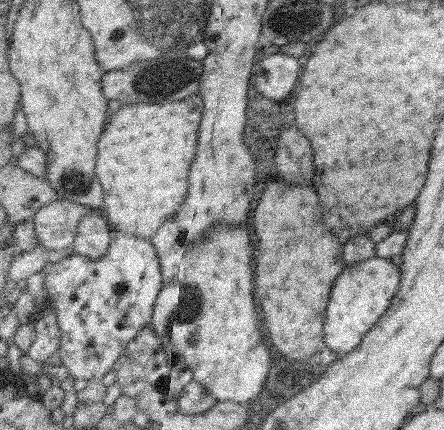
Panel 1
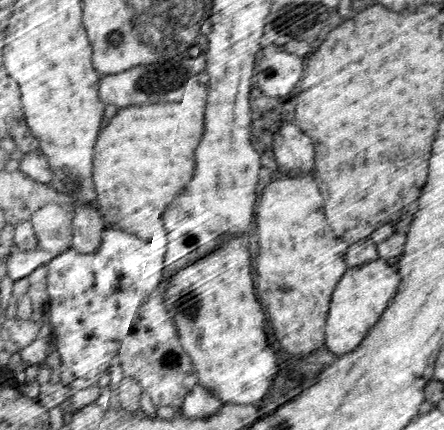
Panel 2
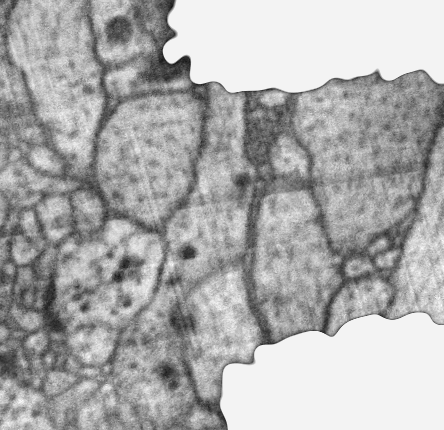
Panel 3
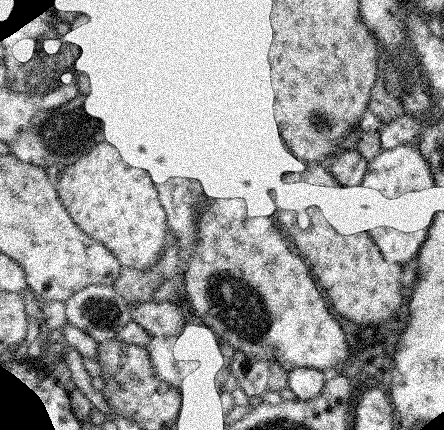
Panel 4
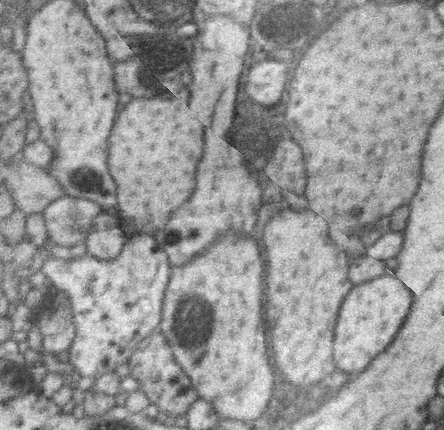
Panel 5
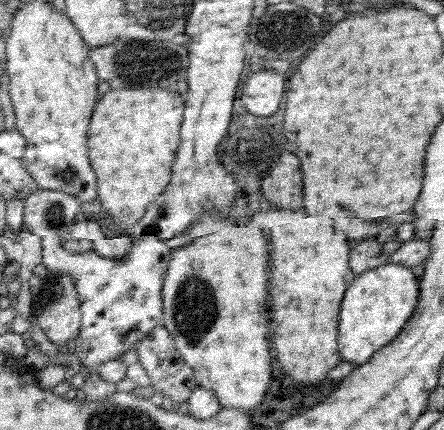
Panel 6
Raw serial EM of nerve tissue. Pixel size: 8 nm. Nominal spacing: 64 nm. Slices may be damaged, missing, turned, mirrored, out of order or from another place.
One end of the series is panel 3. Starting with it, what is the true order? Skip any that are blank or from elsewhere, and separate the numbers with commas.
3, 2, 1, 5, 6, 4

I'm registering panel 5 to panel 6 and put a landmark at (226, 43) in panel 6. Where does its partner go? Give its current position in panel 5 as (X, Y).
(229, 34)

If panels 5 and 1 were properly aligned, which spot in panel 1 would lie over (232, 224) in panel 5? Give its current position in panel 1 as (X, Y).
(224, 204)

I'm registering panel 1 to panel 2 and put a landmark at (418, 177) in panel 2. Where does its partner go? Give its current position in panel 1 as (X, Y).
(415, 177)

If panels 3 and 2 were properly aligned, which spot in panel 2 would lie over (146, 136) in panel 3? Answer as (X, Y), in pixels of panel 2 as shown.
(142, 148)

